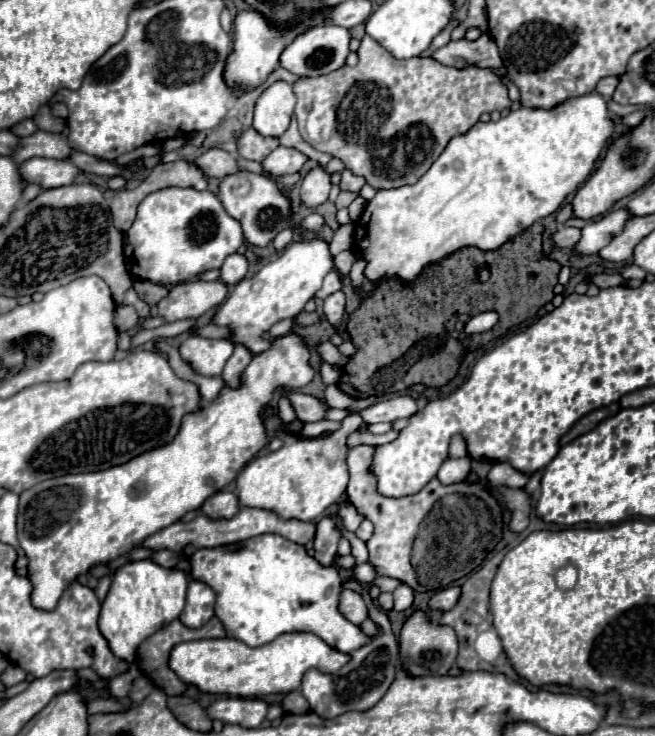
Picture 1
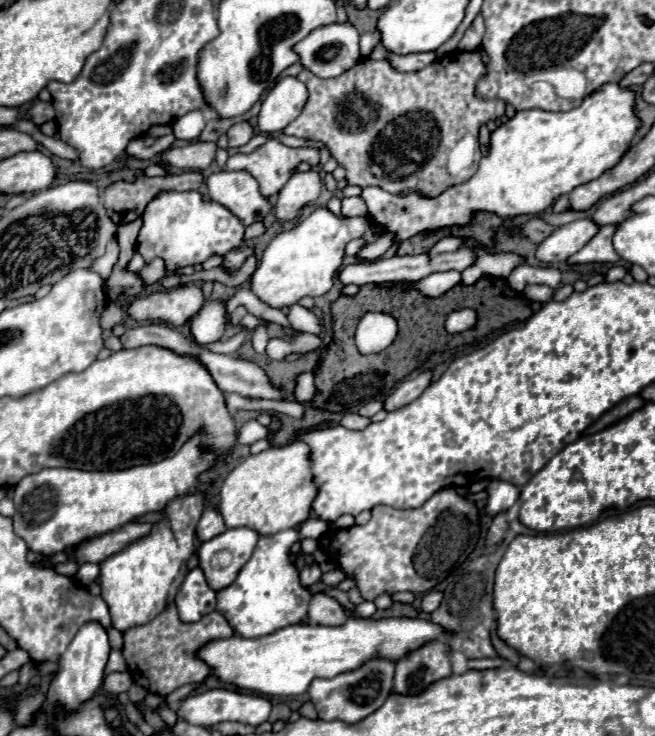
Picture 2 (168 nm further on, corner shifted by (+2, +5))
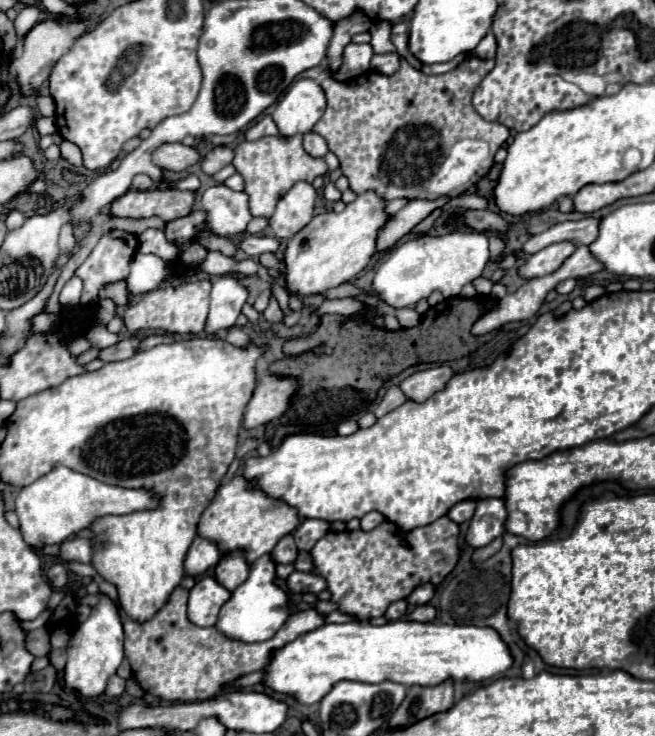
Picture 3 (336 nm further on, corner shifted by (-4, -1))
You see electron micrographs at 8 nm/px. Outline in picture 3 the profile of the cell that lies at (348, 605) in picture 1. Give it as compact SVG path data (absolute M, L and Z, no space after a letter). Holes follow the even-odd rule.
M176 587L168 603L146 623L124 619L124 653L130 661L132 675L140 687L164 701L206 701L216 697L222 687L238 675L260 671L270 657L270 651L294 641L298 635L324 625L326 617L316 609L306 609L290 615L284 627L268 641L244 643L226 637L216 627L194 627L186 617L188 589Z

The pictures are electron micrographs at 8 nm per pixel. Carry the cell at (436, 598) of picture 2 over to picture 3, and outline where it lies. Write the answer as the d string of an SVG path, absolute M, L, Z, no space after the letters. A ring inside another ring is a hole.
M420 605L416 607L408 619L414 619L414 621L420 621L420 623L426 623L426 621L434 621L436 617L436 609L432 605Z

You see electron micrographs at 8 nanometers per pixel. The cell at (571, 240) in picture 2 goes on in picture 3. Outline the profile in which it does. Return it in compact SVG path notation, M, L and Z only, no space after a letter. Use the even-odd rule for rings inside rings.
M562 241L562 243L554 243L544 247L542 251L534 253L522 267L520 267L520 275L526 279L534 279L534 277L542 277L542 275L550 275L554 273L572 253L576 251L576 245L570 241Z

